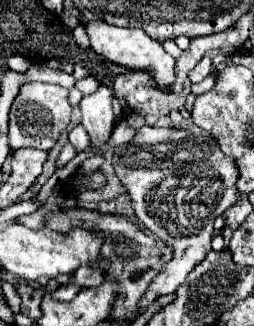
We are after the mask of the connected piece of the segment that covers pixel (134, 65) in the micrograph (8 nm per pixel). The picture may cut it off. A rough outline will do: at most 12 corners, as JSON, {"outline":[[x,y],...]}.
{"outline":[[84,24],[92,50],[174,82],[174,58],[140,28]]}

